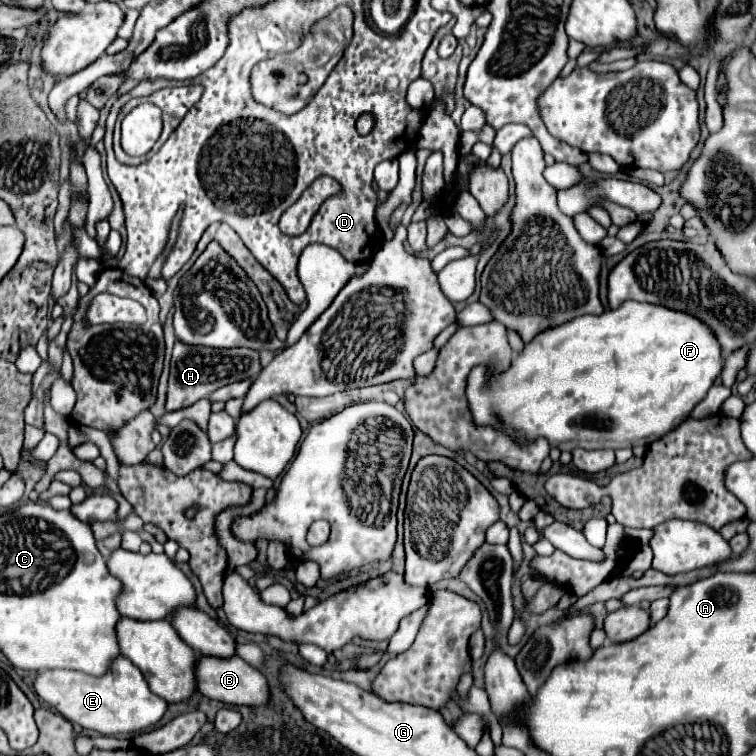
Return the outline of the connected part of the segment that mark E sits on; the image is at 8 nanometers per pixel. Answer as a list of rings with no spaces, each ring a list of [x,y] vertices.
[[[120,656],[116,664],[112,664],[110,672],[92,678],[84,672],[76,670],[44,670],[38,674],[34,682],[36,694],[40,700],[54,706],[66,720],[94,730],[102,736],[118,736],[118,734],[140,734],[160,722],[166,714],[168,702],[150,692],[148,682],[140,668],[136,668],[128,658]]]

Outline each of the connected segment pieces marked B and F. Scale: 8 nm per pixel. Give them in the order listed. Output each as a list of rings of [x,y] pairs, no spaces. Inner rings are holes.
[[[200,656],[196,664],[196,680],[198,690],[206,698],[230,704],[230,706],[264,706],[268,704],[268,680],[250,664],[244,664],[240,656],[232,660],[208,660],[208,656]]]
[[[628,300],[620,308],[606,310],[600,316],[592,316],[592,314],[578,316],[570,322],[564,322],[560,326],[554,326],[554,328],[540,332],[538,336],[534,336],[534,340],[524,344],[524,348],[510,360],[510,366],[504,372],[496,372],[496,376],[494,376],[494,372],[490,372],[486,362],[478,364],[476,368],[472,368],[472,372],[468,376],[466,400],[468,400],[468,408],[470,408],[470,414],[472,414],[472,420],[476,426],[498,428],[500,432],[510,436],[518,446],[526,446],[538,438],[546,438],[552,448],[558,448],[562,452],[564,450],[572,452],[574,448],[618,450],[618,448],[632,448],[634,440],[640,440],[646,436],[660,438],[660,436],[668,434],[672,428],[676,428],[680,422],[684,422],[688,418],[688,414],[692,412],[692,408],[706,396],[708,388],[712,386],[714,378],[720,374],[720,370],[722,370],[720,346],[716,344],[716,336],[712,336],[712,332],[708,332],[708,328],[704,328],[704,324],[700,324],[700,320],[692,320],[692,316],[682,314],[682,312],[672,312],[664,306]]]

